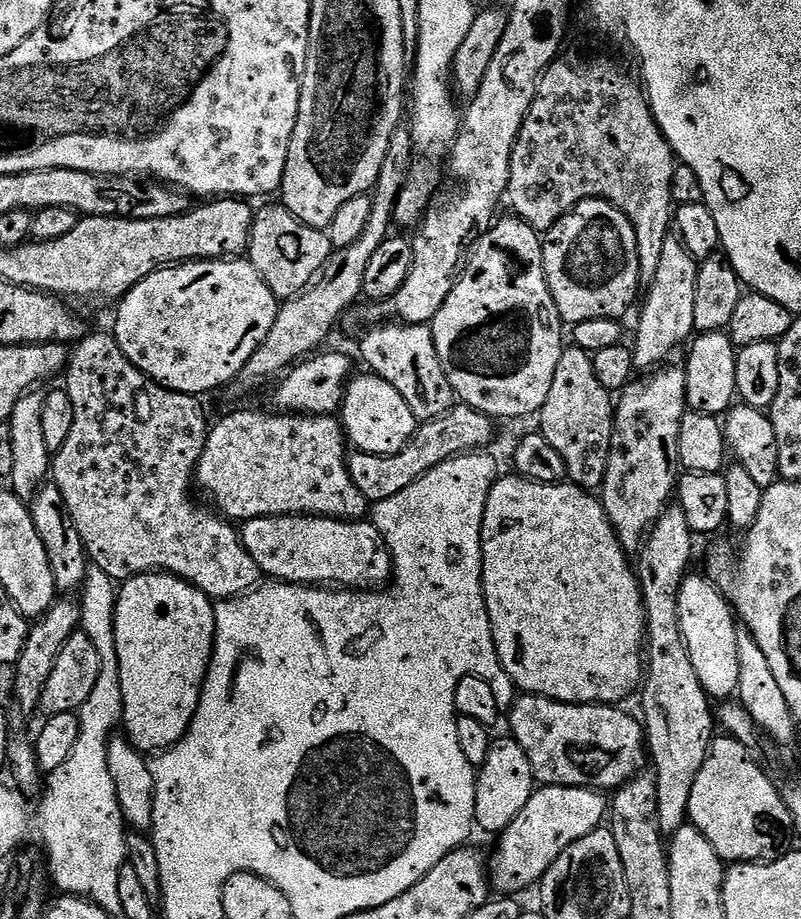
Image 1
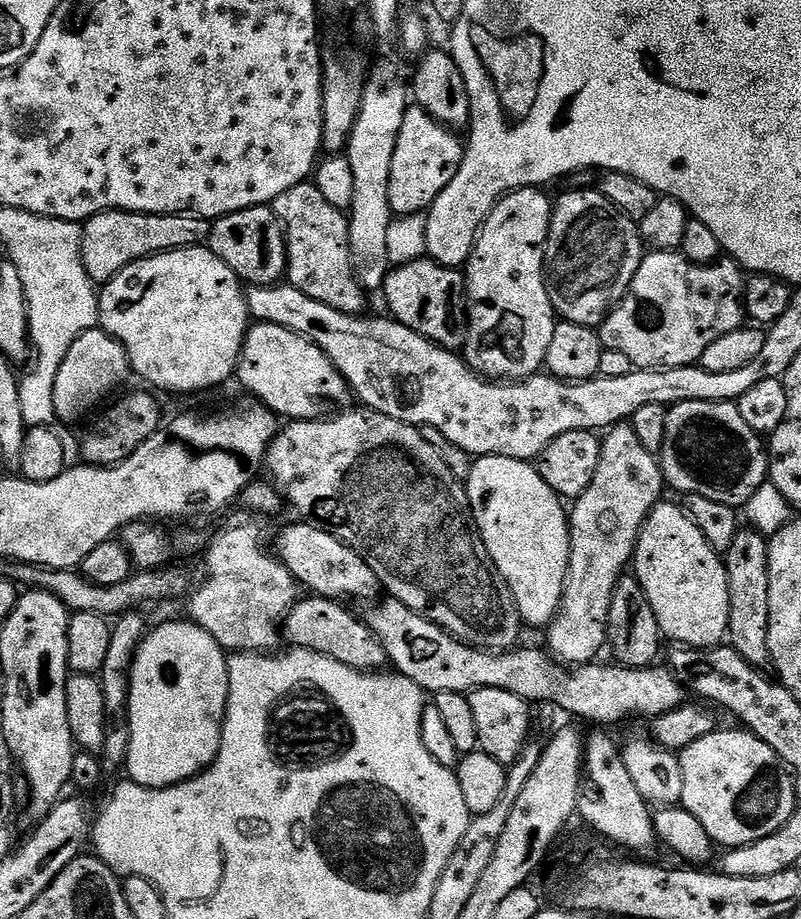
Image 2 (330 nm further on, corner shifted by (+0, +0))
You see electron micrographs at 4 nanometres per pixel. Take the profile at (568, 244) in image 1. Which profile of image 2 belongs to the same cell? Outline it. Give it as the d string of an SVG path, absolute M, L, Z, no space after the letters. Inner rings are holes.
M598 190L568 192L555 197L548 240L544 243L544 285L553 310L561 321L596 326L612 311L620 297L628 291L636 268L642 259L642 245L637 233Z

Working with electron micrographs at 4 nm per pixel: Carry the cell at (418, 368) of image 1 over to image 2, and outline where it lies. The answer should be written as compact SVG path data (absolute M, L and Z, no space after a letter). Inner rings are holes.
M305 182L286 190L286 194L272 201L270 207L284 225L287 283L326 306L334 306L334 310L342 310L351 316L361 315L365 311L366 292L352 275L347 215L322 198L315 182Z

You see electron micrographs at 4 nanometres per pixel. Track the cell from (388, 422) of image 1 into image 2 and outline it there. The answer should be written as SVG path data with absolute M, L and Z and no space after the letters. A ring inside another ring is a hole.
M253 323L244 335L235 379L277 417L294 420L322 420L345 411L353 403L352 389L318 346L304 336L277 324Z

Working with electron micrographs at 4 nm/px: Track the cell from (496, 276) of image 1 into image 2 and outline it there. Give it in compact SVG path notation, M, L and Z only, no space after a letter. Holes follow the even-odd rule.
M519 188L516 192L510 192L507 196L497 200L496 207L488 219L484 221L476 237L476 244L472 248L472 254L468 257L466 265L466 331L462 336L462 359L477 376L483 376L493 382L515 382L525 380L528 376L537 375L544 368L546 350L550 346L550 337L554 334L558 317L552 308L548 297L548 291L544 285L544 243L548 240L548 231L552 221L553 201L548 200L547 191L540 188Z

